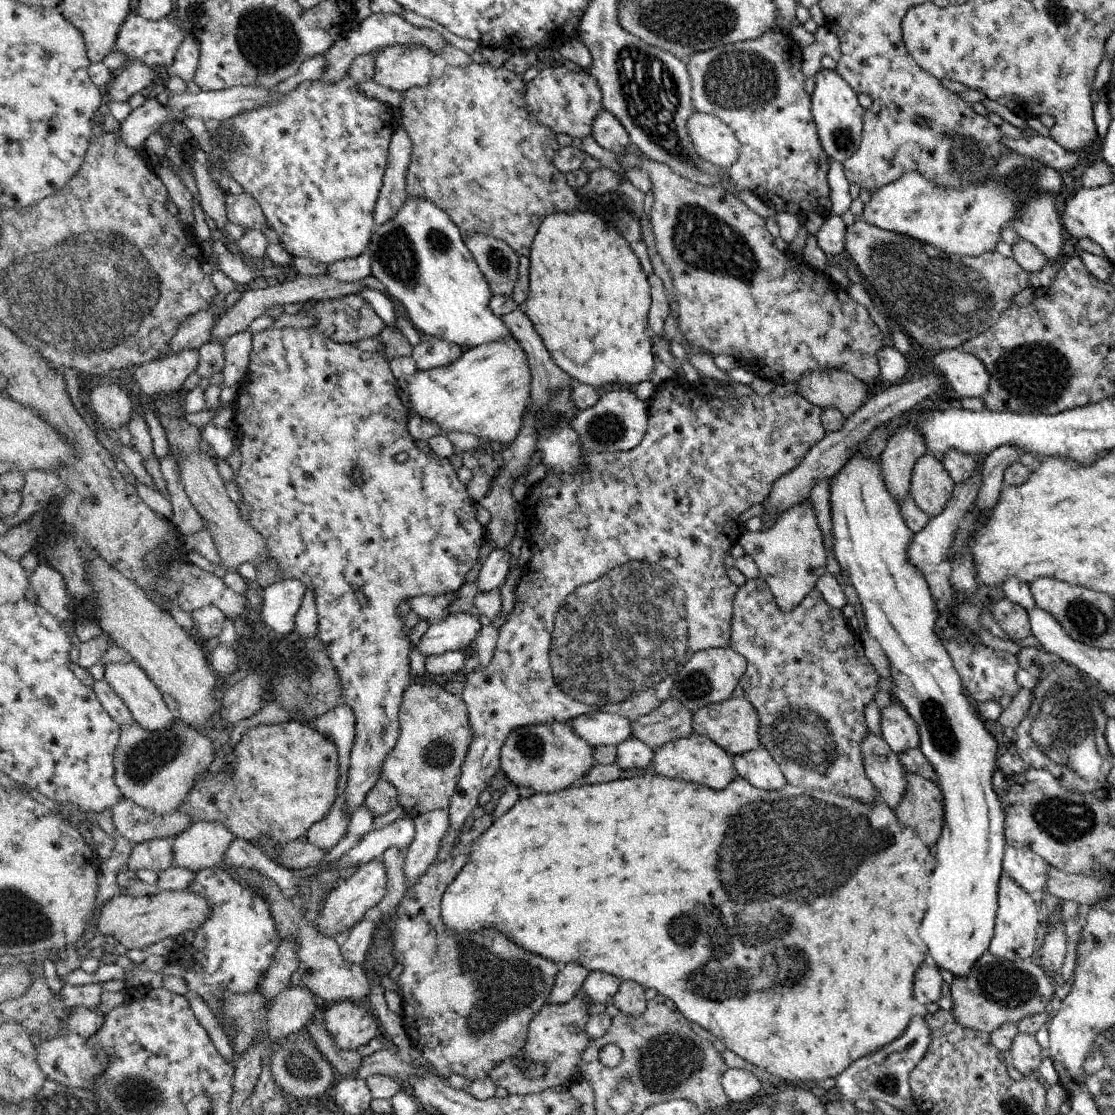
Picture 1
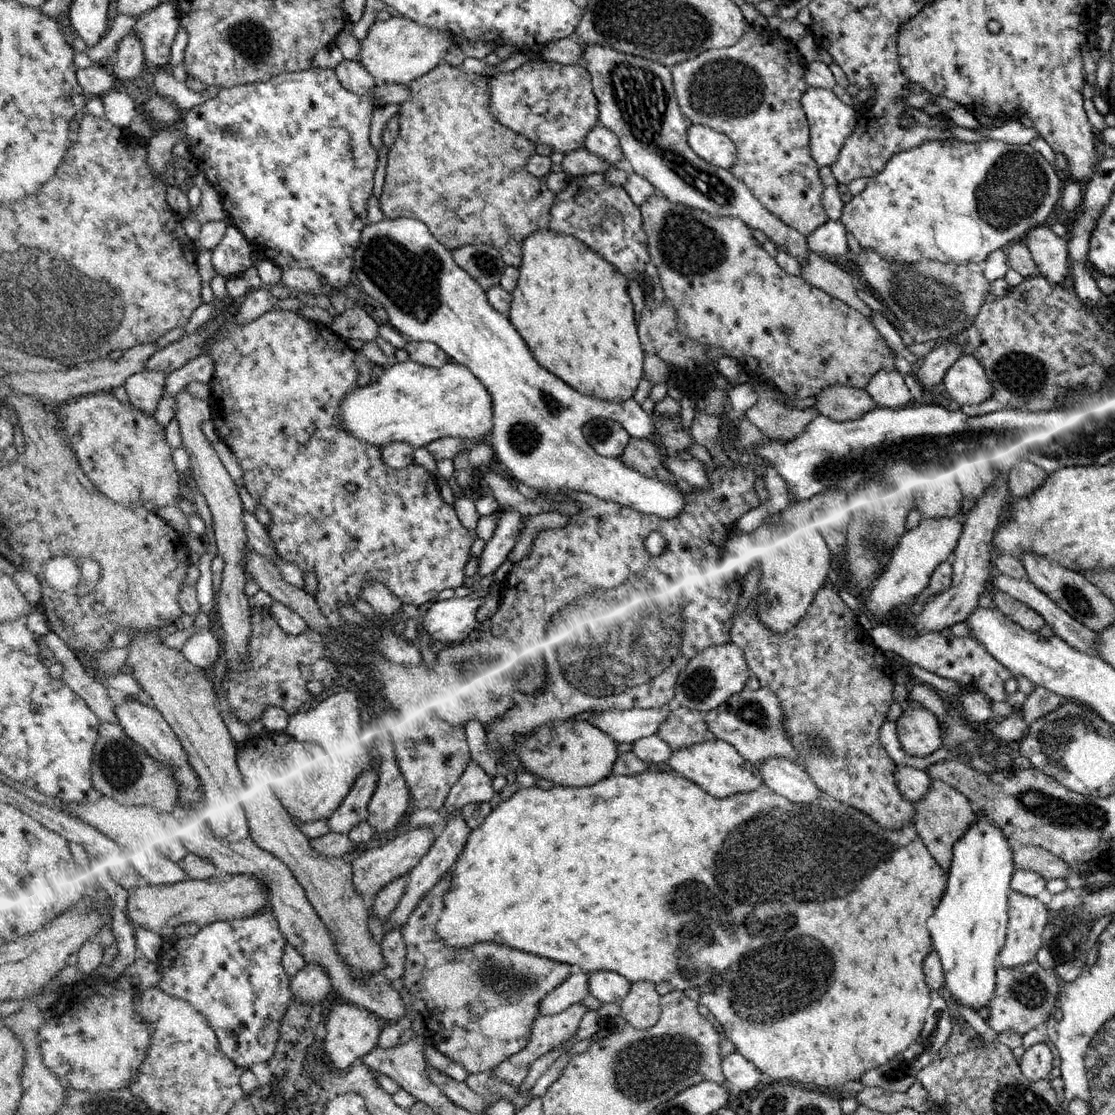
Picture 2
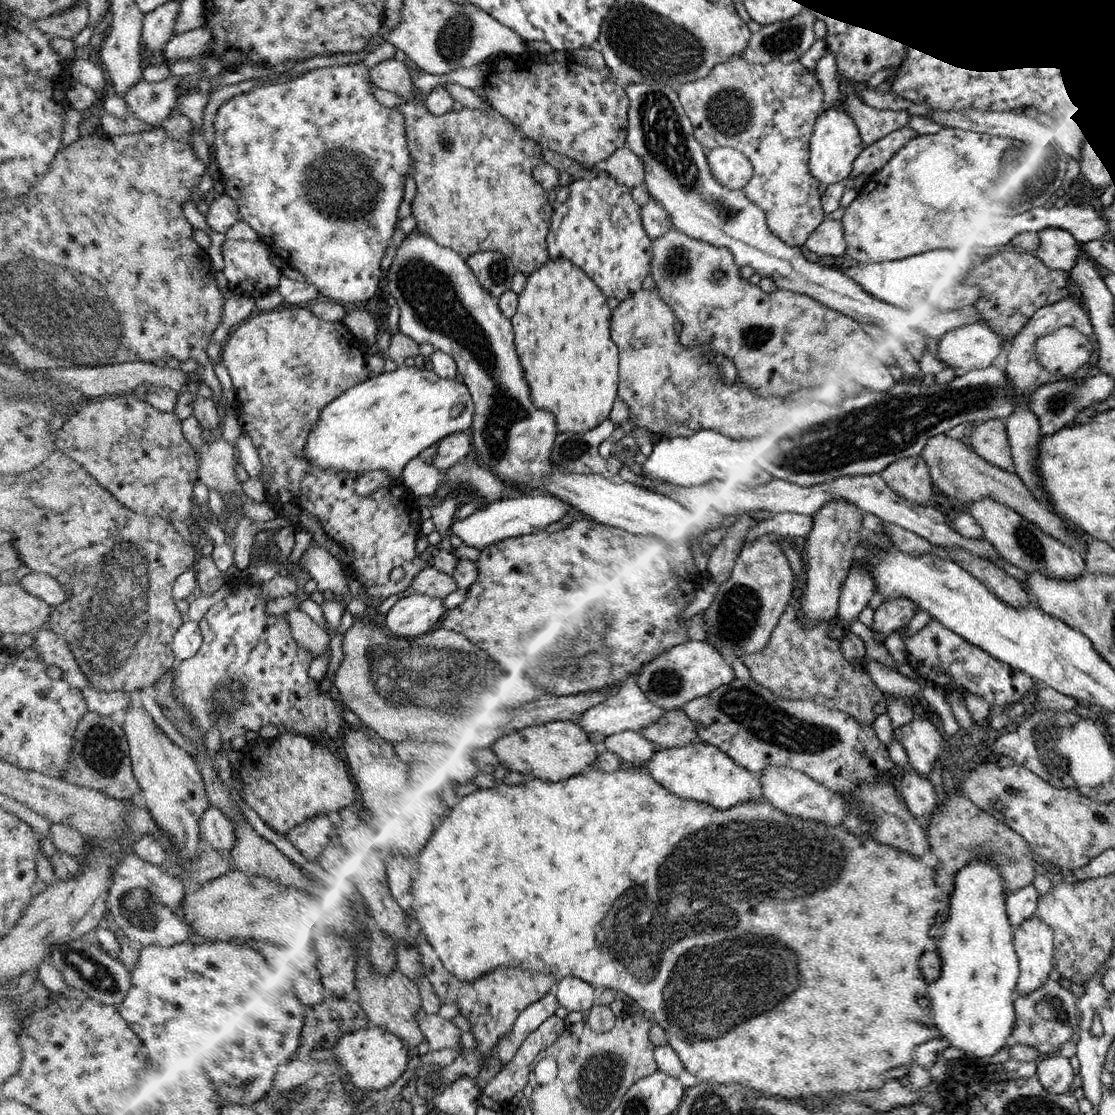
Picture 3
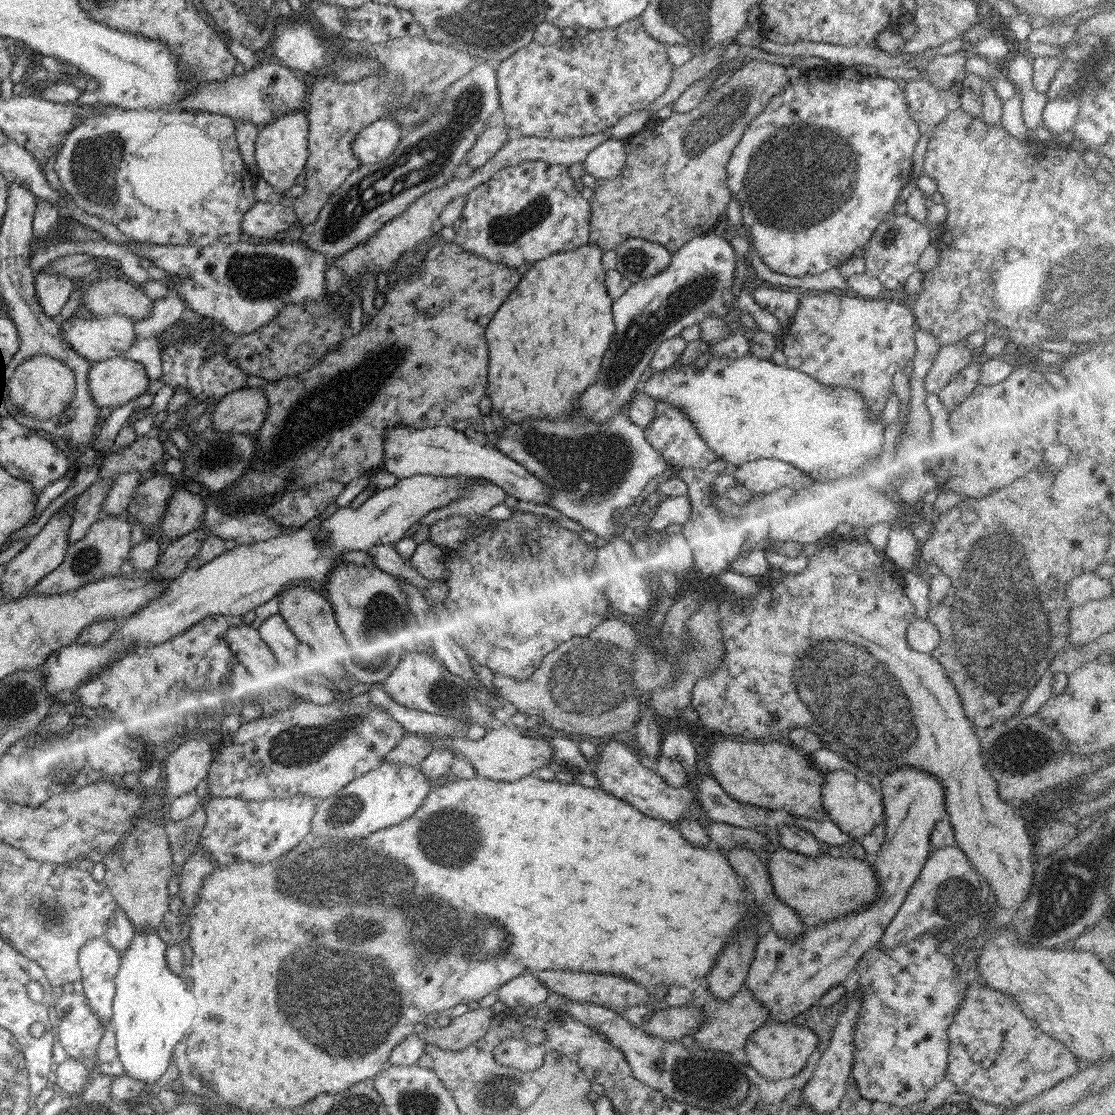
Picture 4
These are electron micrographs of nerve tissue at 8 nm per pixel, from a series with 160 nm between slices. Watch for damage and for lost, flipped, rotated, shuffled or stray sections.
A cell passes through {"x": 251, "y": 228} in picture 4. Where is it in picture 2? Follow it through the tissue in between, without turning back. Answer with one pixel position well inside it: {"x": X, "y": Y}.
{"x": 832, "y": 240}

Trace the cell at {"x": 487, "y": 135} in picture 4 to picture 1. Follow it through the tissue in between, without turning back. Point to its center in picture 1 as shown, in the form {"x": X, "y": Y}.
{"x": 610, "y": 133}

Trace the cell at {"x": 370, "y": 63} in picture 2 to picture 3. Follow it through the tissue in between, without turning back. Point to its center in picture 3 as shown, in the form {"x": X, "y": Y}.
{"x": 437, "y": 34}

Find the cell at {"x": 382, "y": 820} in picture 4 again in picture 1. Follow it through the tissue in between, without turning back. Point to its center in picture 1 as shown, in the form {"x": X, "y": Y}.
{"x": 697, "y": 759}

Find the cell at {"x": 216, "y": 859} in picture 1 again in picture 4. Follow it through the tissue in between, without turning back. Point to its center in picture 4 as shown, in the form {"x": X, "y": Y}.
{"x": 849, "y": 802}

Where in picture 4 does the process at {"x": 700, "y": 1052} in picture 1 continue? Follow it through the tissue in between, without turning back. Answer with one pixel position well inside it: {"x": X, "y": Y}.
{"x": 513, "y": 1114}

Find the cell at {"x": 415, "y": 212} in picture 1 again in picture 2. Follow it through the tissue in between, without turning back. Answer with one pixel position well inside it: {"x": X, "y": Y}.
{"x": 538, "y": 423}

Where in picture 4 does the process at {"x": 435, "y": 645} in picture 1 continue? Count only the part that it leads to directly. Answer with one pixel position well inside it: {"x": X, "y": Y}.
{"x": 629, "y": 595}

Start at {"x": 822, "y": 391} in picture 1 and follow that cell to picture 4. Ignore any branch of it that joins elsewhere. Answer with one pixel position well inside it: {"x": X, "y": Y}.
{"x": 242, "y": 412}

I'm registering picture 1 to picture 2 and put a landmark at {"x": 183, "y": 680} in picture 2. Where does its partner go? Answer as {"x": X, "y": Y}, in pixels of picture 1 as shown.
{"x": 191, "y": 676}

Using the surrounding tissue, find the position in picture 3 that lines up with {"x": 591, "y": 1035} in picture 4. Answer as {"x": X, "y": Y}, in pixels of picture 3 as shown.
{"x": 522, "y": 1039}

